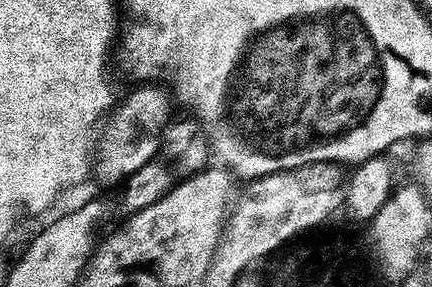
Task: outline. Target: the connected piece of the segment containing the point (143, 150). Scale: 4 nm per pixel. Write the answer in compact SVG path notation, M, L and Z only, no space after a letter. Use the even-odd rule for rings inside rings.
M142 83L137 87L139 89L132 90L123 105L121 102L113 110L104 137L100 139L96 155L96 177L106 185L121 186L134 172L140 171L140 167L155 160L166 136L166 126L172 121L172 97L169 92L166 94L158 83Z

